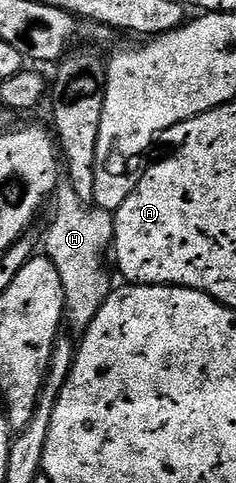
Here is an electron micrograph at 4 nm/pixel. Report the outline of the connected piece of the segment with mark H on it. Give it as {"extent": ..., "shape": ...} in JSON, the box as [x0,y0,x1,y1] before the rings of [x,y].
{"extent":[45,173,115,319],"shape":[[[62,173],[56,182],[55,203],[56,211],[48,229],[45,254],[58,270],[69,308],[76,309],[78,318],[90,319],[95,315],[99,300],[110,289],[101,257],[102,251],[107,252],[111,246],[115,216],[107,208],[84,204],[66,173]]]}

